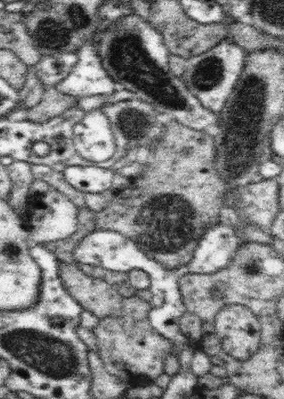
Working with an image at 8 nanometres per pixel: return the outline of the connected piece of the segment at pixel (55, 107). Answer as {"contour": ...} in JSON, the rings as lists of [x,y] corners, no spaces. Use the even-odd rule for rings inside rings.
{"contour":[[[55,87],[47,88],[44,91],[39,104],[28,109],[26,119],[34,122],[46,122],[48,119],[64,114],[66,110],[74,107],[80,98],[63,94]]]}

